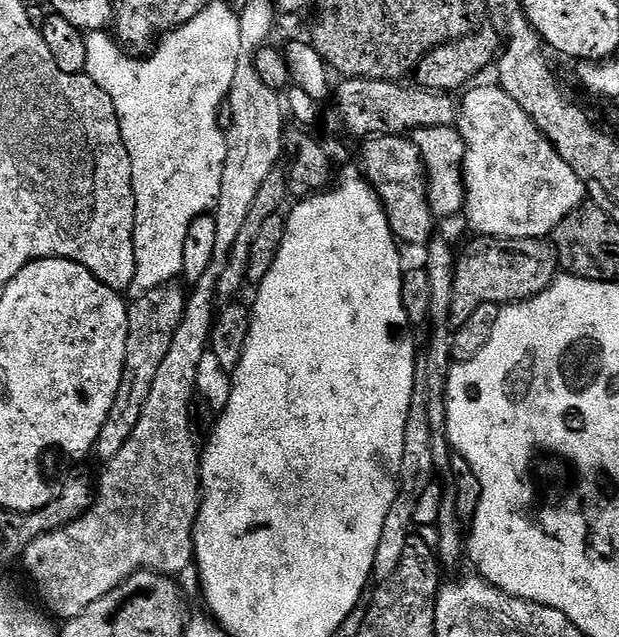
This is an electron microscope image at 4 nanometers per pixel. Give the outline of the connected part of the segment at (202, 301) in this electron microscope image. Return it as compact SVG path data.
M202 276L194 288L195 293L186 297L183 316L175 327L166 354L161 358L161 366L157 366L157 374L153 378L153 386L137 426L133 434L129 434L125 446L117 450L113 459L106 461L104 468L107 469L99 480L99 493L96 496L94 493L93 503L78 520L72 520L55 532L45 532L38 536L22 554L21 565L39 595L38 603L52 617L60 616L60 621L72 620L81 614L81 610L85 610L85 606L109 594L109 590L129 579L134 572L157 572L174 577L175 572L192 563L193 531L195 515L199 513L201 489L197 479L197 448L195 452L191 428L187 425L187 403L191 400L191 392L193 396L196 391L195 371L199 368L203 352L205 356L208 351L211 339L211 302L216 295L215 276Z

